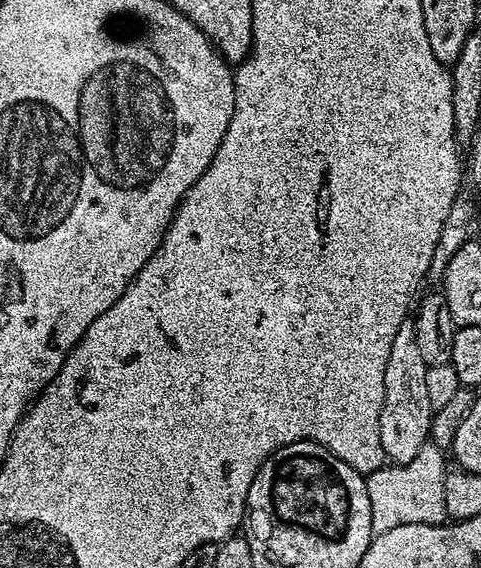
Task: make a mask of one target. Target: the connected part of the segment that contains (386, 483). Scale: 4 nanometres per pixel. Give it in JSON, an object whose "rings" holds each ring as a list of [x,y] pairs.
{"rings":[[[428,442],[411,462],[383,466],[368,473],[365,485],[367,498],[371,498],[371,526],[374,533],[395,530],[395,526],[444,524],[450,519],[444,490],[447,475],[445,456],[446,453],[436,444]]]}

